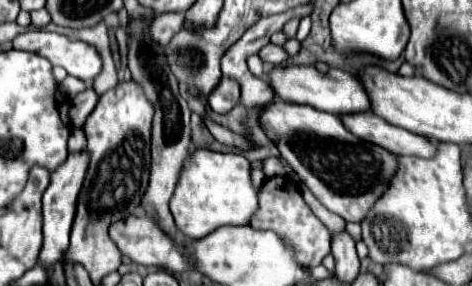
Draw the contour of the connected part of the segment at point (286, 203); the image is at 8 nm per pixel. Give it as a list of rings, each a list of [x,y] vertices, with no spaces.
[[[287,175],[267,177],[263,185],[257,189],[257,193],[259,193],[259,209],[253,215],[253,221],[249,225],[253,229],[275,231],[285,241],[285,245],[289,245],[295,251],[299,265],[305,265],[309,269],[317,267],[323,261],[323,257],[331,251],[331,233],[307,207],[297,183]]]

